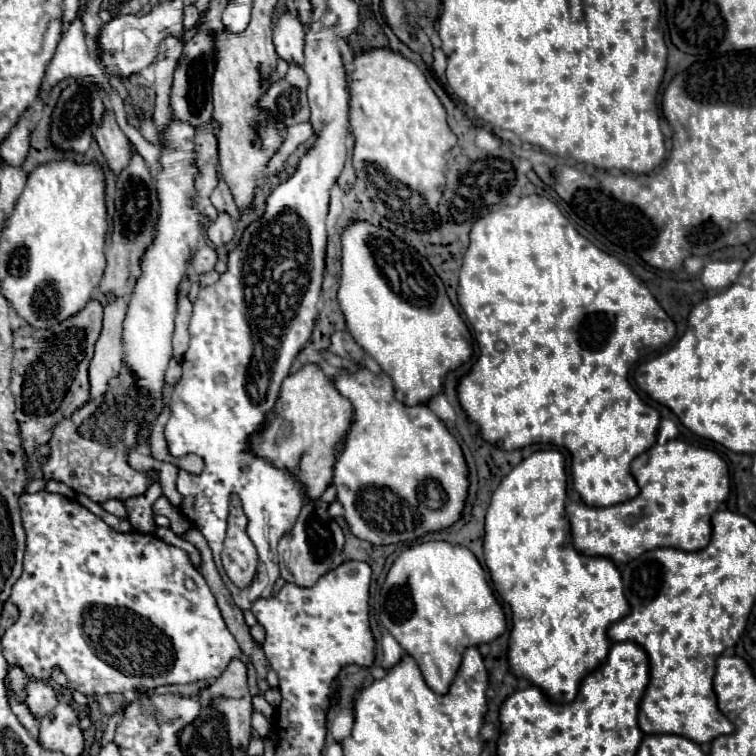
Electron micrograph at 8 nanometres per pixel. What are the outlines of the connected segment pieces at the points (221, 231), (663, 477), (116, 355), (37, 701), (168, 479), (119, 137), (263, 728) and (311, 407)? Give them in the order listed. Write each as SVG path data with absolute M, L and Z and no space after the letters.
M219 211L219 213L217 213L217 219L211 221L209 227L207 227L207 237L209 237L217 247L221 247L221 245L225 245L227 241L231 241L233 235L235 235L235 223L233 223L233 219L231 219L225 211Z
M673 439L641 453L631 463L631 475L641 489L635 499L611 507L567 505L571 539L579 553L629 563L633 557L657 547L673 547L689 553L707 547L711 539L711 515L729 495L729 469L717 453Z
M113 299L105 305L105 317L103 317L103 329L99 335L99 341L95 343L95 355L89 365L89 393L91 401L97 397L103 397L109 389L111 377L117 377L121 371L121 331L123 331L123 319L125 319L127 303L125 299Z
M29 679L25 705L35 715L35 719L41 719L43 715L47 715L57 703L59 703L57 693L49 683L39 681L39 679Z
M155 461L153 463L159 471L159 479L161 479L161 487L163 487L163 495L171 501L171 505L179 505L181 503L181 495L175 489L175 481L177 481L177 467L173 463L165 463L165 461Z
M111 111L105 113L103 123L99 125L99 129L95 133L95 139L107 161L107 167L117 177L129 165L133 149L131 149L131 141L125 137L125 133L117 125L115 115Z
M253 711L253 729L255 729L261 737L265 737L265 735L269 733L269 721L267 721L267 717L265 717L263 713L259 713L259 711Z
M305 365L283 381L275 407L267 413L267 427L251 433L247 449L257 457L267 457L271 465L295 473L307 489L305 499L321 497L331 483L335 455L351 425L351 417L351 403L339 395L331 379L325 377L317 365Z

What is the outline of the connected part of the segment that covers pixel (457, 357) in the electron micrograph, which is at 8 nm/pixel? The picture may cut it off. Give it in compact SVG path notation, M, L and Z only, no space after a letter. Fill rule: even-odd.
M351 221L341 233L341 271L337 301L347 323L347 331L363 347L379 367L395 383L395 399L403 405L419 405L443 387L443 379L451 369L465 363L471 353L471 333L447 297L443 281L431 263L415 251L415 247L399 241L399 237L369 221Z

